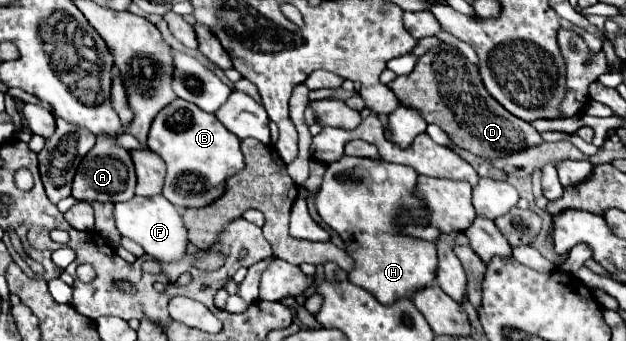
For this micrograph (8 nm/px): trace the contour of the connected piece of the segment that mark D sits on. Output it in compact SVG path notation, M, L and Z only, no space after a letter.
M447 43L431 47L417 59L415 69L409 75L397 77L389 83L389 87L399 103L419 109L427 123L439 125L449 135L453 145L479 157L493 159L543 141L527 121L521 121L507 109L499 107L499 103L487 93L477 69L473 69L459 49Z

